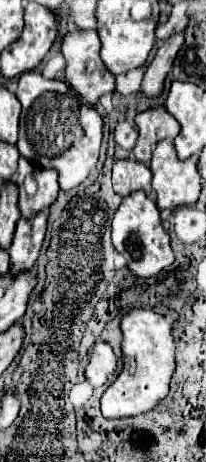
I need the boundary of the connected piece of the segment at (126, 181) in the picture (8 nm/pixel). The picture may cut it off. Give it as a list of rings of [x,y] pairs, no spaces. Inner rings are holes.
[[[134,159],[114,161],[112,185],[118,195],[126,197],[132,191],[144,191],[148,197],[152,197],[154,191],[150,187],[150,179],[152,179],[152,173],[144,163],[138,163]]]

